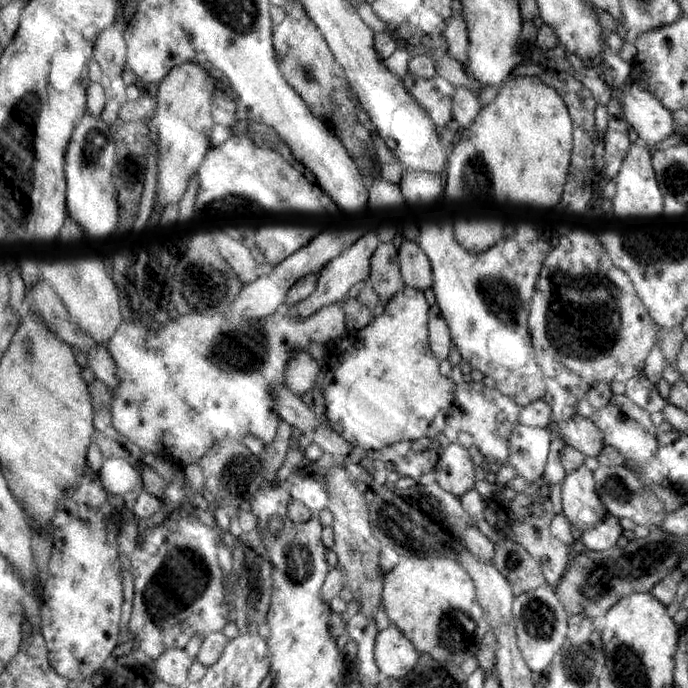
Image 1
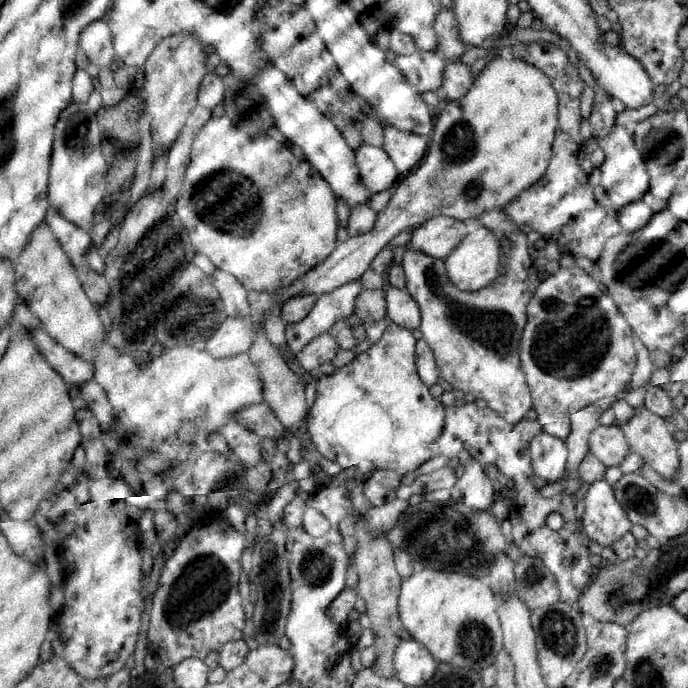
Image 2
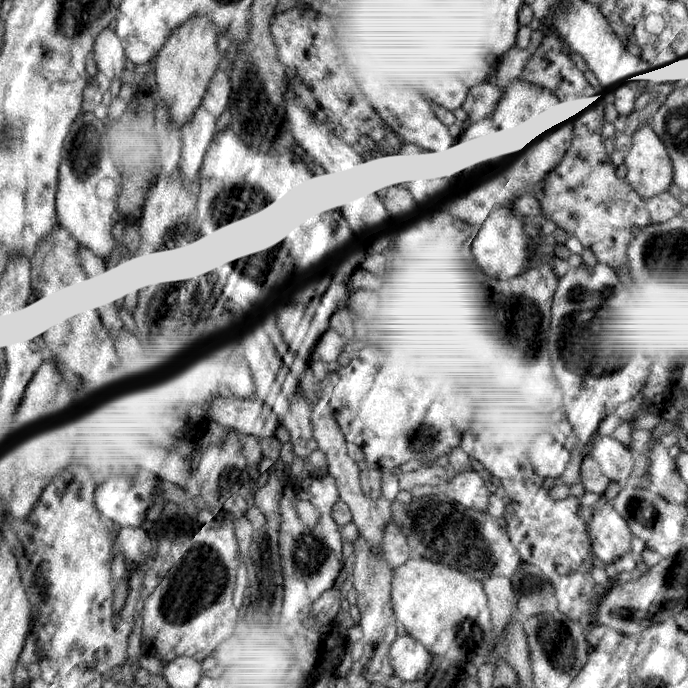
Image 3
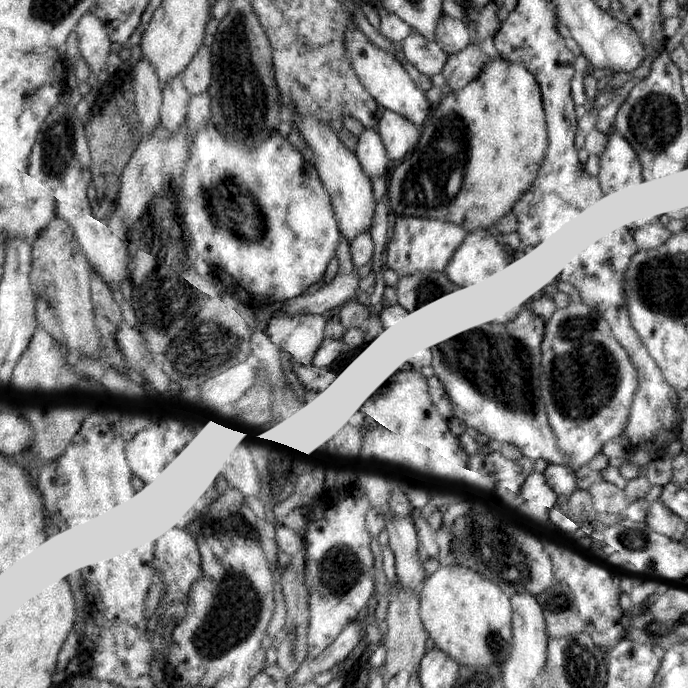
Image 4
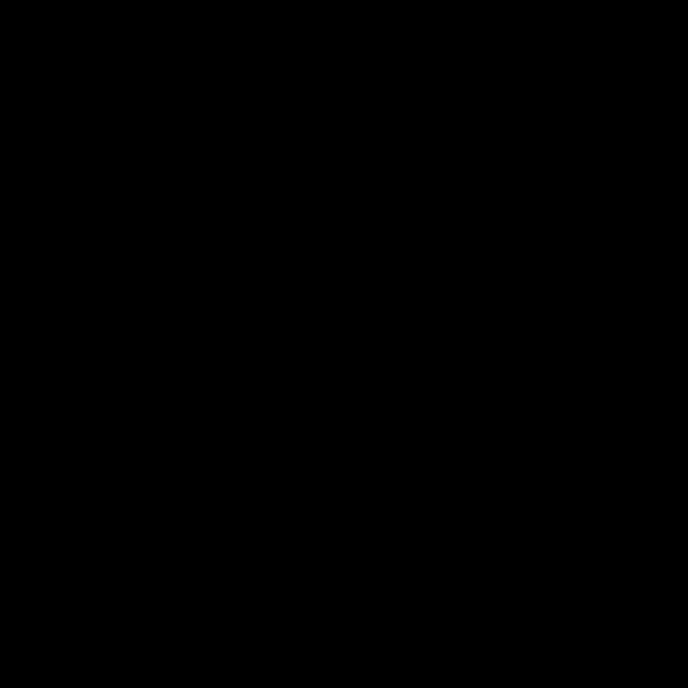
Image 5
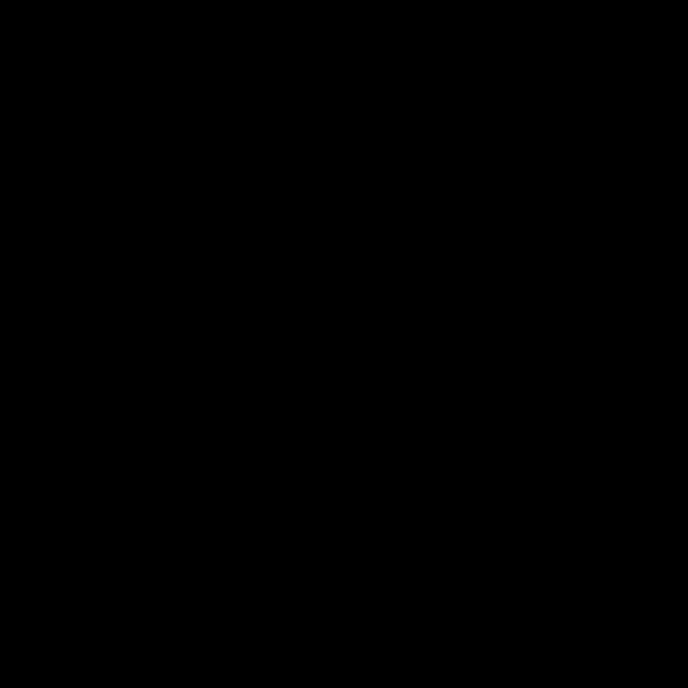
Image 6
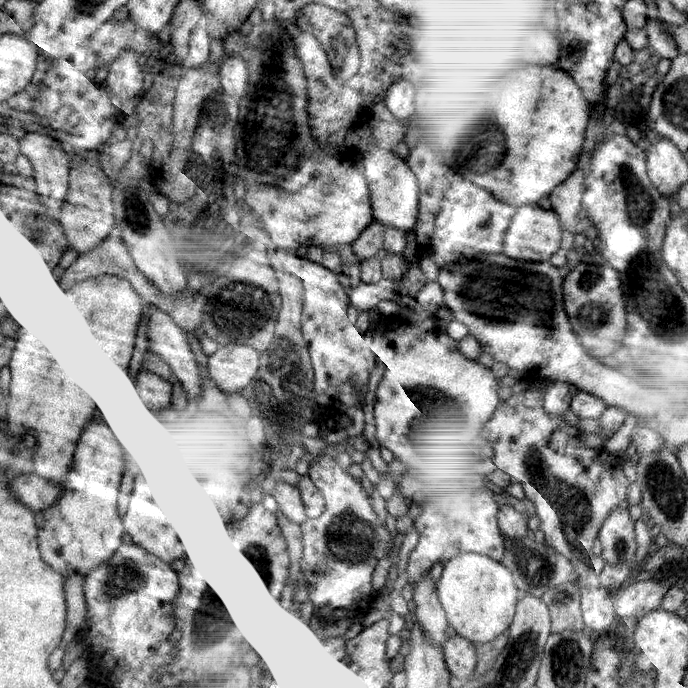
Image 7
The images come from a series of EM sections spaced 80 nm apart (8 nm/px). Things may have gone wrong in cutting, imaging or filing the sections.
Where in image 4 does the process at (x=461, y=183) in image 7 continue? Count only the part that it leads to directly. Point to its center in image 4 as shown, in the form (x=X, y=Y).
(x=415, y=245)

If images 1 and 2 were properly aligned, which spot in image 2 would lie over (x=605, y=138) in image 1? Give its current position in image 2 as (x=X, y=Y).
(x=589, y=111)

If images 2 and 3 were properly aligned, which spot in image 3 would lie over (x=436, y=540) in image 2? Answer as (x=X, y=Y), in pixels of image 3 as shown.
(x=428, y=534)

